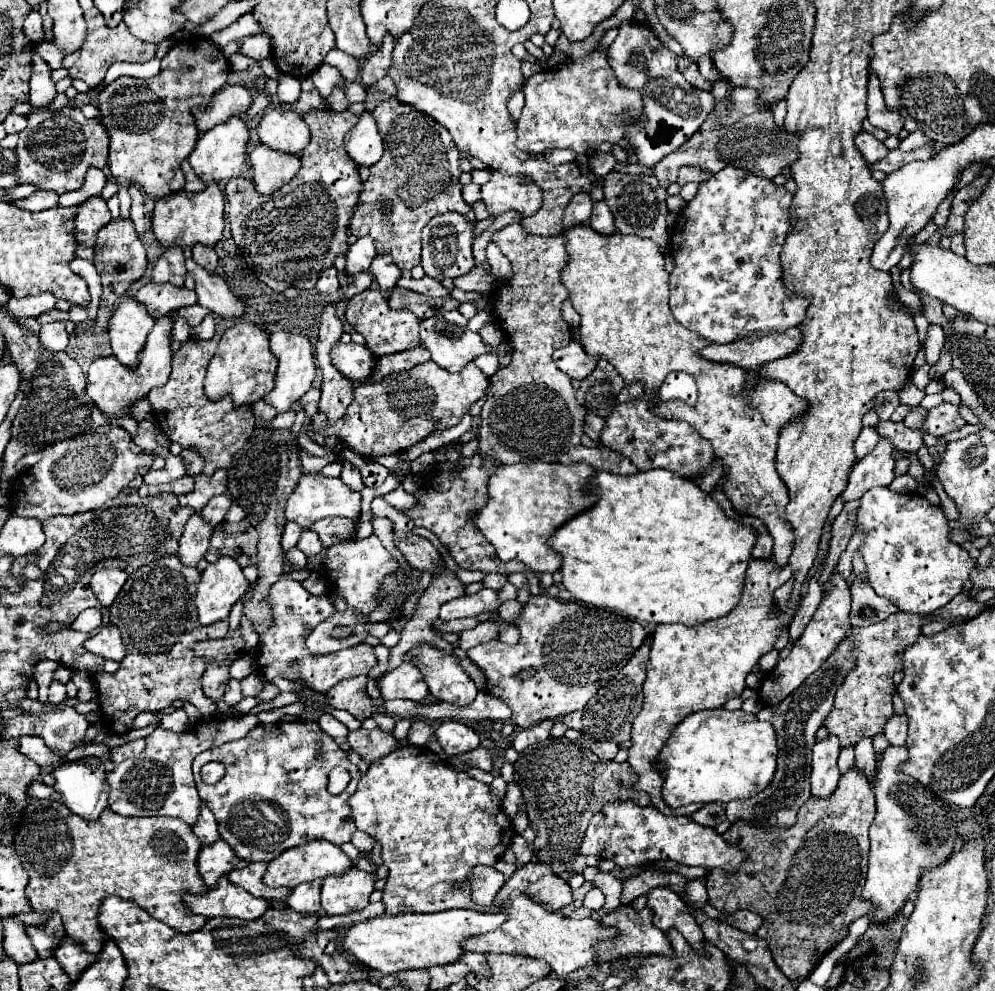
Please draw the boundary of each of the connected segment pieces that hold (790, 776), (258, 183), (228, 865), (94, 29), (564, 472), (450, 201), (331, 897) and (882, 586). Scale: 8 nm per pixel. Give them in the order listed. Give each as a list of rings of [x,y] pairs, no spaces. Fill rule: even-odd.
[[[847,636],[841,642],[843,644],[835,648],[835,652],[821,664],[821,668],[805,678],[805,682],[789,698],[775,706],[765,706],[757,712],[757,718],[773,724],[777,732],[777,770],[771,784],[765,790],[757,792],[757,796],[751,796],[751,800],[733,800],[727,804],[729,822],[735,822],[739,818],[747,820],[753,826],[791,826],[795,822],[797,808],[801,808],[811,796],[809,774],[813,736],[823,724],[825,716],[831,712],[837,688],[843,684],[849,668],[853,668],[853,638]]]
[[[257,144],[249,152],[249,160],[253,170],[253,184],[259,194],[275,192],[277,188],[287,184],[301,168],[301,160],[297,156],[271,150],[265,144]]]
[[[223,838],[215,840],[213,844],[203,844],[201,846],[197,868],[199,868],[199,874],[209,888],[215,886],[219,876],[225,876],[231,870],[243,868],[243,866],[247,866],[247,862],[239,860],[235,856],[235,852],[229,848],[229,844],[225,844]]]
[[[91,8],[85,12],[85,22],[87,22],[87,36],[85,36],[85,44],[81,48],[81,58],[69,68],[69,76],[73,79],[83,80],[90,88],[96,87],[103,80],[107,68],[113,62],[117,62],[117,60],[147,62],[155,54],[155,46],[133,38],[129,28],[125,26],[125,22],[121,22],[117,28],[109,28],[105,24],[105,18],[101,16],[101,12],[97,12],[97,8]]]
[[[517,462],[517,464],[501,464],[495,474],[489,478],[489,500],[483,508],[479,508],[473,514],[473,524],[483,532],[483,536],[495,546],[499,560],[509,562],[509,560],[519,560],[533,572],[555,572],[561,566],[561,558],[557,552],[553,552],[545,540],[569,518],[573,518],[577,512],[583,512],[593,504],[589,496],[585,496],[581,490],[585,488],[585,482],[589,476],[595,474],[595,468],[589,464],[559,464],[559,462]]]
[[[391,98],[387,102],[381,102],[373,110],[373,118],[377,120],[379,134],[383,136],[385,152],[383,152],[381,160],[377,164],[373,164],[373,168],[369,168],[371,176],[363,184],[363,192],[359,196],[359,208],[355,210],[355,214],[351,218],[351,228],[349,230],[355,236],[367,236],[369,234],[373,238],[375,248],[377,248],[379,254],[389,254],[401,270],[411,270],[421,260],[421,228],[433,216],[455,210],[459,214],[465,214],[471,222],[475,222],[475,218],[471,214],[473,212],[471,206],[461,196],[461,182],[459,182],[461,168],[457,164],[459,150],[453,146],[453,138],[449,136],[449,132],[443,130],[433,118],[427,118],[423,112],[415,110],[413,106],[401,104],[395,98]],[[381,198],[391,200],[391,204],[393,204],[393,214],[391,216],[385,216],[381,212],[381,208],[377,206],[377,202]]]
[[[357,866],[341,876],[327,876],[321,888],[321,908],[329,916],[363,910],[369,904],[373,884],[375,876]]]
[[[889,486],[871,488],[861,496],[861,506],[857,510],[857,528],[865,530],[865,542],[861,544],[859,552],[865,560],[869,584],[879,596],[893,602],[901,612],[929,614],[945,606],[963,590],[963,584],[969,578],[971,568],[975,566],[967,550],[949,540],[951,528],[941,506],[931,504],[923,494],[917,492],[899,494],[893,492]]]

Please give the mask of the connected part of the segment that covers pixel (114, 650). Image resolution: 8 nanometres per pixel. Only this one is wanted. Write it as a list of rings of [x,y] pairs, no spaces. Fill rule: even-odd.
[[[113,624],[101,628],[95,636],[91,636],[85,642],[85,648],[89,652],[101,656],[101,658],[111,658],[111,660],[117,660],[117,662],[121,662],[121,658],[125,656],[121,634],[119,634],[117,626],[113,626]]]

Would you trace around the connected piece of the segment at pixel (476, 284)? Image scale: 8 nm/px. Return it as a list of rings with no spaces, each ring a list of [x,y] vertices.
[[[489,264],[475,266],[469,274],[459,276],[457,280],[453,280],[453,284],[455,284],[455,288],[461,288],[461,290],[487,292],[487,290],[491,290],[491,284],[493,284],[493,276],[491,276],[489,270],[491,270]]]

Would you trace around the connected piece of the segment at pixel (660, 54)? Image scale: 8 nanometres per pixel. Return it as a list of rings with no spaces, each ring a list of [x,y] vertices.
[[[623,22],[619,34],[607,50],[607,62],[613,68],[617,80],[625,88],[639,90],[643,96],[643,112],[639,122],[627,124],[625,140],[637,162],[653,168],[667,154],[679,150],[705,122],[707,114],[713,110],[711,92],[693,88],[683,74],[677,70],[677,56],[665,48],[647,24]]]

